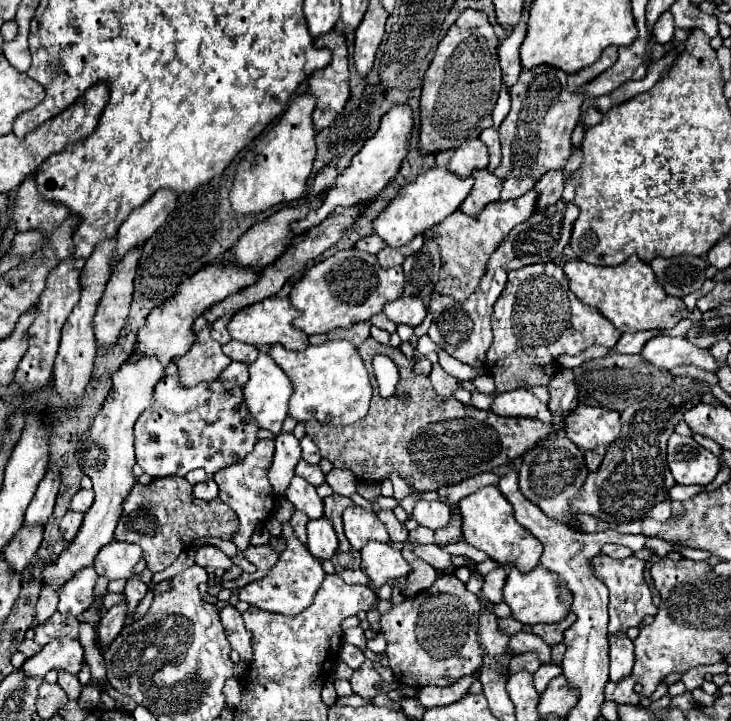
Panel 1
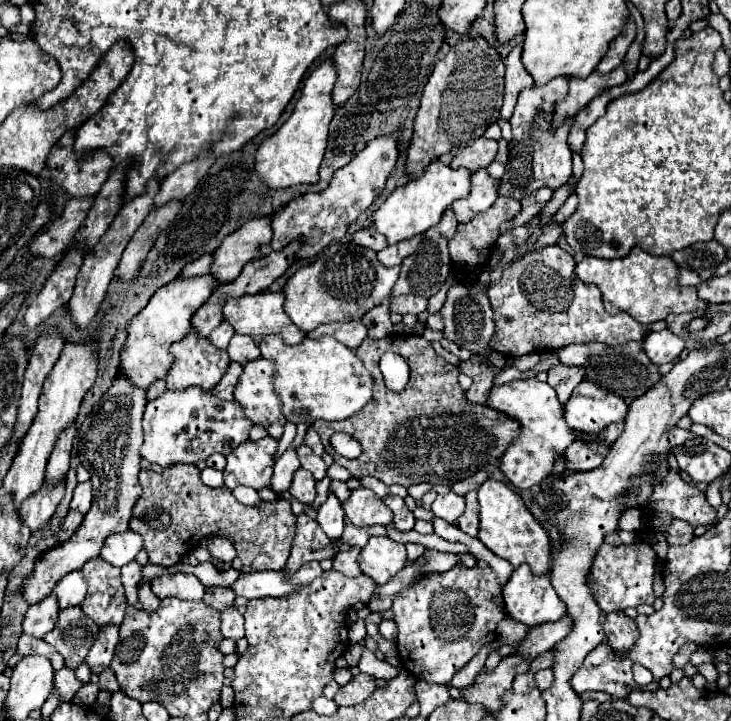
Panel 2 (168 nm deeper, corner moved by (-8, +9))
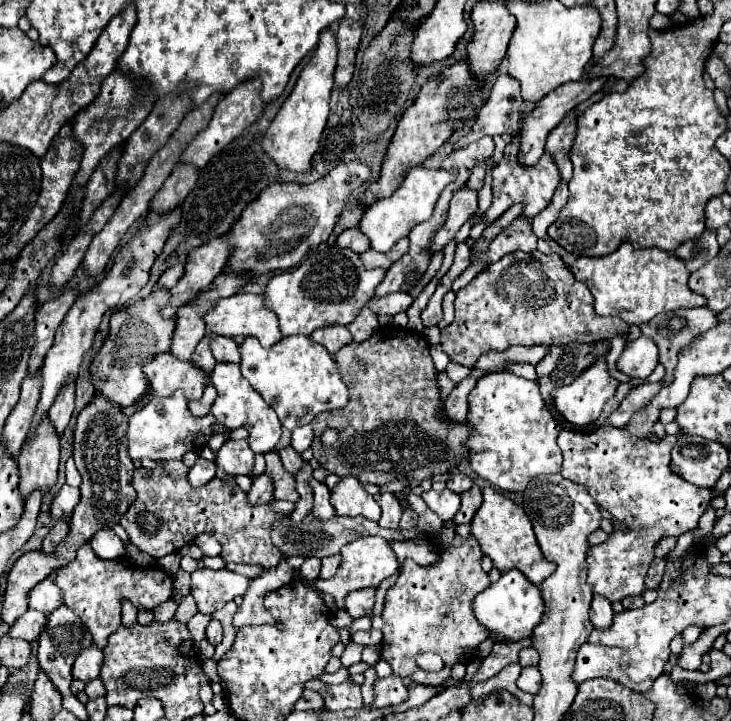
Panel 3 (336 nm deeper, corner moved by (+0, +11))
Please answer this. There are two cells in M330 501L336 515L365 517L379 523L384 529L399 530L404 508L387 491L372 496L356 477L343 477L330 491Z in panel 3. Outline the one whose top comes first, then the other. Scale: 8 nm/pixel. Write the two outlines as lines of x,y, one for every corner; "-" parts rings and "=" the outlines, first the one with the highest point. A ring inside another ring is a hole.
343,477
330,491
330,501
336,515
342,517
365,517
379,522
382,510
379,504
356,477
=
387,491
377,492
374,499
382,510
379,526
384,529
399,530
404,508
399,504
398,499

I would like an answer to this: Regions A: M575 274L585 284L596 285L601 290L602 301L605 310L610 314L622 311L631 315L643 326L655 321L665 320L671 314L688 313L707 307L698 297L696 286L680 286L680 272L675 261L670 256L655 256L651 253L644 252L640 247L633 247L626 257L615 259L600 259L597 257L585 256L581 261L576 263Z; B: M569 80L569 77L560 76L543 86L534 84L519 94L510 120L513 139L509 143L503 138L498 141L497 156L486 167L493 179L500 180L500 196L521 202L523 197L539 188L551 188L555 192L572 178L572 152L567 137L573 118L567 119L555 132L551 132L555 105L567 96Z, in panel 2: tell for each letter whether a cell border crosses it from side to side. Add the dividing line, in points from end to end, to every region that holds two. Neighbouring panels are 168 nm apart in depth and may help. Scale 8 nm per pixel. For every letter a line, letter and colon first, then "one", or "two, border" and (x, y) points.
A: one
B: two, border (508, 143), (505, 172), (500, 180)

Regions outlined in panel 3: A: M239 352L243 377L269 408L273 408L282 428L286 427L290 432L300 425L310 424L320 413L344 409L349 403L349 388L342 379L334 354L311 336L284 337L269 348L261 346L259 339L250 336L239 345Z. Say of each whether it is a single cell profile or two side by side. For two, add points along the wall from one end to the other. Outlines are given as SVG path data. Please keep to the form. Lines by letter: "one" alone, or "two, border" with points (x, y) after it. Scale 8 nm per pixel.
A: one

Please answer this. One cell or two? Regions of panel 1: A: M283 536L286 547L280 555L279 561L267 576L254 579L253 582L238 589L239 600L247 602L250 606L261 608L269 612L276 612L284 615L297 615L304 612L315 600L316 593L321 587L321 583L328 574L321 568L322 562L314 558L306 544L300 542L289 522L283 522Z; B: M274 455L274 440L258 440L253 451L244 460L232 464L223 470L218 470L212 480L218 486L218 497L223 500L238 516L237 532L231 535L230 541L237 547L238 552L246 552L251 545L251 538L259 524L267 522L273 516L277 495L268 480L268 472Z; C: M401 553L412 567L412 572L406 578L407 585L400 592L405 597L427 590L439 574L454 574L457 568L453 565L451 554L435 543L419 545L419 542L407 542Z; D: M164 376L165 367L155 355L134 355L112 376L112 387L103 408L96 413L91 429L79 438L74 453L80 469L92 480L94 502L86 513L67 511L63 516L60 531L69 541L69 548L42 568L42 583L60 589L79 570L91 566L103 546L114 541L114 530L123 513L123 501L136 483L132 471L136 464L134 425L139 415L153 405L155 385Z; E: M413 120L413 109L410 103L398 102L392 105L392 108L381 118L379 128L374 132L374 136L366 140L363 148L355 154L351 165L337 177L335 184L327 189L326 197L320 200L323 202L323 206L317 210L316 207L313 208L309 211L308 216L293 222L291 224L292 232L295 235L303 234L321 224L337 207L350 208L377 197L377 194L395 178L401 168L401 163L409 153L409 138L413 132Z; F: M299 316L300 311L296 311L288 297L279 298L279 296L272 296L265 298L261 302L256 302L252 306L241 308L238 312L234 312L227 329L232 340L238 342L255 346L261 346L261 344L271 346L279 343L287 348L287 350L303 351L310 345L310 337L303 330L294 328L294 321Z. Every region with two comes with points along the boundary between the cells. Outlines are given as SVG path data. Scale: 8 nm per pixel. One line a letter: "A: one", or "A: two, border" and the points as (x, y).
A: one
B: one
C: two, border (420, 545), (413, 551), (439, 573)
D: two, border (85, 513), (78, 528), (70, 543)
E: one
F: one

